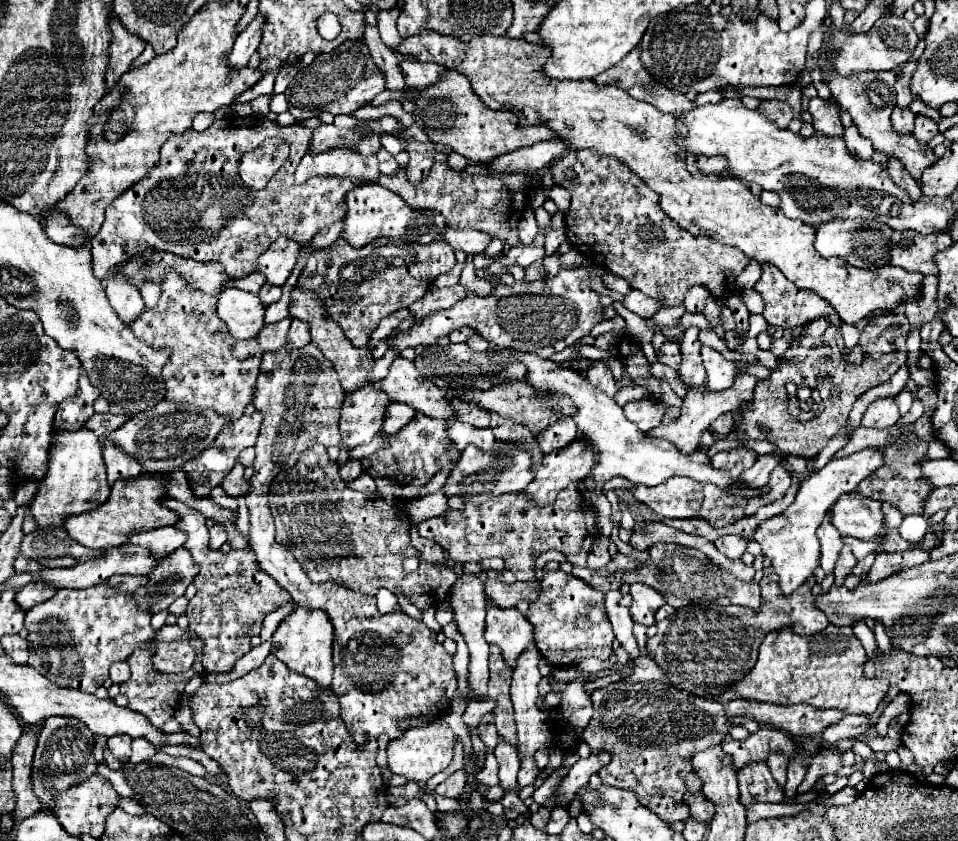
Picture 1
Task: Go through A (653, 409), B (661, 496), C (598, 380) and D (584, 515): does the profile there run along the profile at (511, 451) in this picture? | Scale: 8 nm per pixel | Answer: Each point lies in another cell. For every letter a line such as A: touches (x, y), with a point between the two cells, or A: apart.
A: apart
B: apart
C: apart
D: touches (474, 502)

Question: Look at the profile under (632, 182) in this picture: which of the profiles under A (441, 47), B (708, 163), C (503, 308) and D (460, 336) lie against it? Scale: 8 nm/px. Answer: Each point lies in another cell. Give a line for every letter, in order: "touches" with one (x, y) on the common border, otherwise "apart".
A: touches (659, 200)
B: apart
C: touches (590, 261)
D: apart

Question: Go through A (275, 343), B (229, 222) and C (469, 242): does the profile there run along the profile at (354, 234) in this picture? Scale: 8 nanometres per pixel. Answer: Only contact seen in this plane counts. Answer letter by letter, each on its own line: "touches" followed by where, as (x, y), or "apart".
A: apart
B: touches (346, 202)
C: touches (441, 231)

